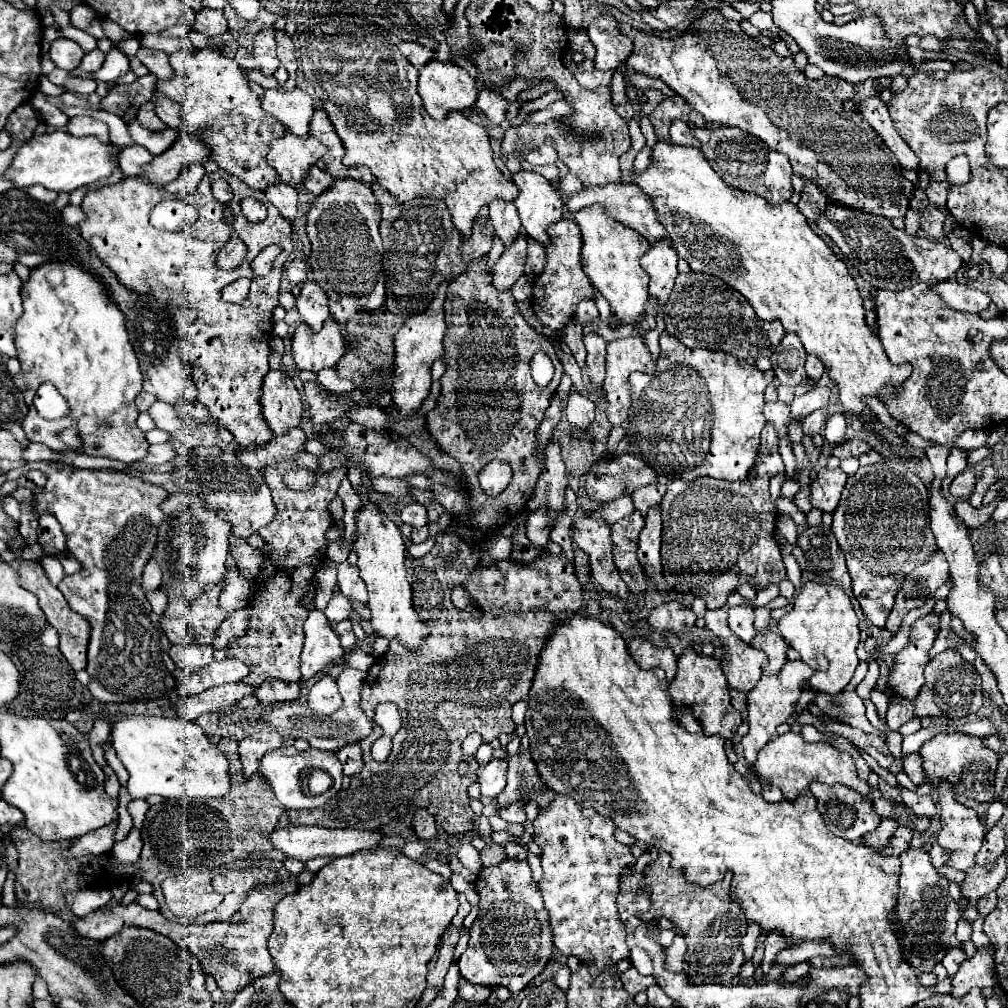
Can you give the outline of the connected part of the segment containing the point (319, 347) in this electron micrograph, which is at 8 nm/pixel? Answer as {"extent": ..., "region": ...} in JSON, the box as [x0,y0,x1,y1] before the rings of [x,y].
{"extent":[291,317,345,373],"region":[[[329,317],[319,333],[311,333],[311,329],[301,323],[295,327],[291,347],[299,369],[309,369],[313,373],[329,367],[333,369],[345,355],[343,327],[335,325],[335,321]]]}

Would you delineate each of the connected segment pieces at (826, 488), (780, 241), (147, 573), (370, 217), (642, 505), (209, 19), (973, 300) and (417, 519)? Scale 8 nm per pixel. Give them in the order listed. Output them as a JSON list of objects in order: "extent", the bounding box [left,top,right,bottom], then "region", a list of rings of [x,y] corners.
[{"extent":[811,469,847,511],"region":[[[821,469],[811,483],[811,505],[821,511],[833,511],[845,487],[847,475],[841,469]]]},{"extent":[631,141,921,465],"region":[[[657,141],[651,147],[651,165],[643,173],[631,171],[633,183],[651,197],[653,207],[657,211],[659,223],[667,229],[673,249],[681,259],[689,263],[693,271],[715,275],[723,281],[727,281],[731,287],[735,287],[755,309],[755,313],[763,321],[779,319],[785,327],[785,331],[795,331],[801,337],[801,343],[809,355],[815,355],[823,361],[829,377],[839,387],[839,401],[843,405],[845,415],[855,417],[863,421],[863,427],[871,435],[883,437],[893,449],[893,457],[899,461],[909,461],[919,465],[921,459],[915,455],[909,455],[903,447],[903,437],[897,435],[893,429],[885,427],[875,413],[865,417],[863,413],[869,409],[867,397],[879,397],[879,393],[887,387],[897,389],[907,381],[911,375],[911,365],[891,365],[887,359],[879,335],[867,325],[865,321],[865,307],[863,299],[859,295],[857,283],[847,271],[845,263],[833,255],[833,251],[827,247],[827,243],[811,231],[807,225],[807,219],[803,213],[799,213],[797,205],[791,201],[785,201],[785,205],[771,207],[765,203],[763,197],[751,195],[747,191],[731,189],[723,179],[717,177],[717,173],[707,165],[707,159],[697,147],[681,147],[681,145],[667,145],[663,141]]]},{"extent":[143,557,163,591],"region":[[[153,557],[149,559],[149,563],[145,565],[145,571],[143,571],[143,591],[151,591],[151,589],[157,589],[163,581],[163,569],[159,565],[159,561],[155,561]]]},{"extent":[307,177,385,325],"region":[[[345,177],[337,179],[331,189],[323,191],[309,209],[307,215],[307,235],[311,241],[311,255],[309,265],[313,271],[315,281],[319,287],[329,295],[329,309],[337,323],[345,325],[351,315],[355,315],[361,309],[377,309],[385,303],[385,273],[383,273],[383,245],[379,237],[379,221],[381,211],[379,203],[375,201],[373,189],[367,183],[361,183],[357,179]]]},{"extent":[631,485,661,515],"region":[[[645,485],[643,489],[637,489],[631,497],[633,497],[635,509],[639,509],[643,515],[647,513],[647,509],[651,509],[651,507],[661,503],[661,495],[659,495],[655,485]]]},{"extent":[193,7,227,37],"region":[[[203,7],[197,13],[193,29],[199,31],[199,33],[203,33],[205,37],[217,37],[217,35],[221,35],[221,33],[227,31],[227,19],[225,19],[223,11]]]},{"extent":[931,279,991,313],"region":[[[949,279],[947,281],[937,281],[931,287],[939,293],[939,297],[945,301],[945,305],[949,309],[955,309],[955,311],[981,313],[991,303],[987,293],[969,289],[969,287],[961,285],[961,283],[957,283],[957,281],[949,281]]]},{"extent":[399,503,427,527],"region":[[[407,503],[401,511],[399,517],[403,523],[413,525],[413,527],[423,527],[427,525],[427,509],[421,503]]]}]

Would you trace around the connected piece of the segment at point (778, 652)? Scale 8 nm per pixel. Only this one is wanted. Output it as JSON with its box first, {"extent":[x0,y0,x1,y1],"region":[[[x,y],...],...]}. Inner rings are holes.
{"extent":[751,631,787,676],"region":[[[765,631],[765,635],[759,635],[755,633],[753,641],[751,641],[751,647],[755,649],[761,649],[767,656],[767,665],[765,665],[765,673],[763,675],[769,676],[778,673],[785,661],[787,661],[787,643],[785,639],[771,631]]]}

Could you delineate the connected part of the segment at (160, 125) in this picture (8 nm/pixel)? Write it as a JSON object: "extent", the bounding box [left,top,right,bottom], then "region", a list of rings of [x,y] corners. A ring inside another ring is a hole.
{"extent":[137,99,167,131],"region":[[[151,99],[151,101],[147,101],[145,105],[141,105],[141,109],[137,111],[137,119],[139,119],[139,123],[141,123],[143,127],[153,129],[153,131],[163,131],[163,129],[167,127],[167,125],[157,117],[153,99]]]}

